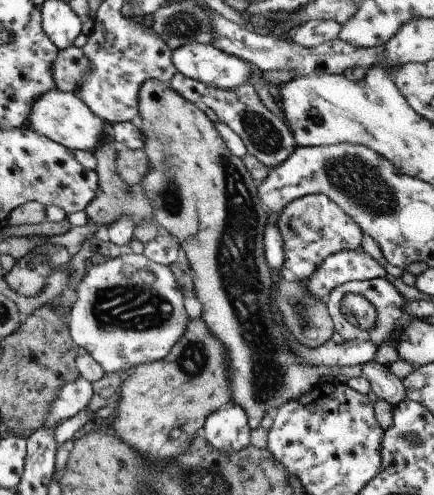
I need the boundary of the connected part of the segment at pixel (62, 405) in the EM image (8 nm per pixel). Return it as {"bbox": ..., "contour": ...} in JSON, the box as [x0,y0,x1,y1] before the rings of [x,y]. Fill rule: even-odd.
{"bbox":[44,377,93,427],"contour":[[[78,377],[67,382],[53,398],[51,408],[45,416],[44,427],[54,427],[63,420],[74,416],[87,408],[88,401],[93,395],[91,383]]]}

